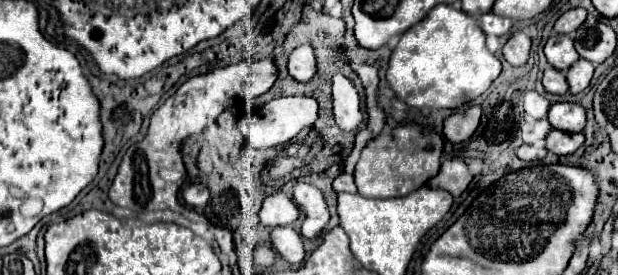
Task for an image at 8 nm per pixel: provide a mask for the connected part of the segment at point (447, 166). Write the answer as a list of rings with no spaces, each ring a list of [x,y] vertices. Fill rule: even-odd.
[[[454,157],[454,159],[446,159],[440,167],[440,173],[432,177],[426,185],[430,185],[432,189],[444,189],[454,197],[460,197],[470,181],[472,181],[472,173],[468,171],[466,163]]]

